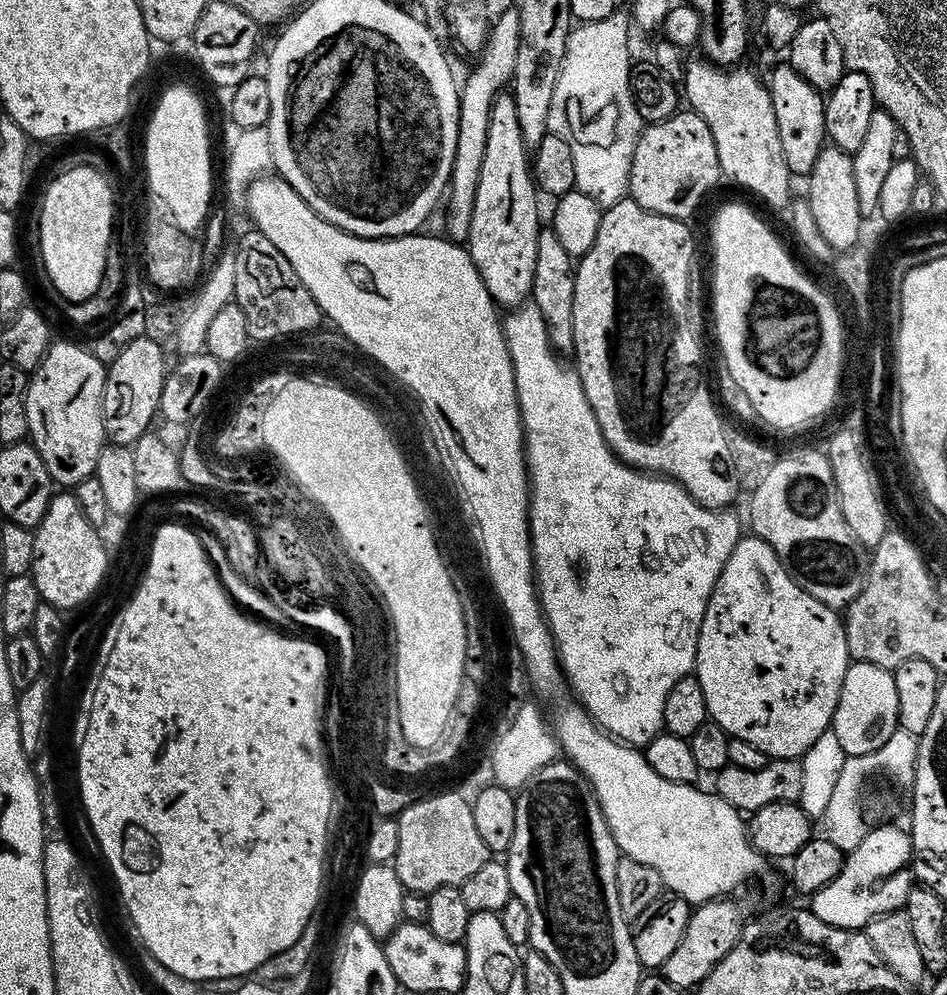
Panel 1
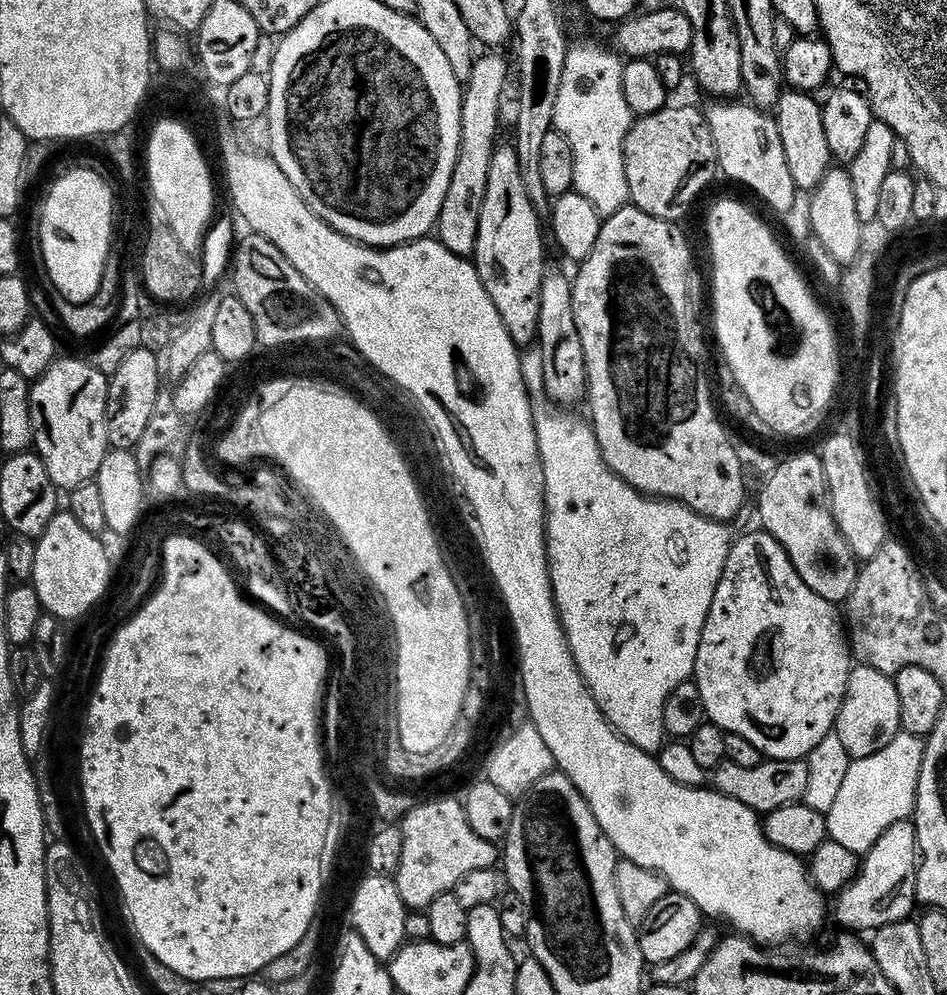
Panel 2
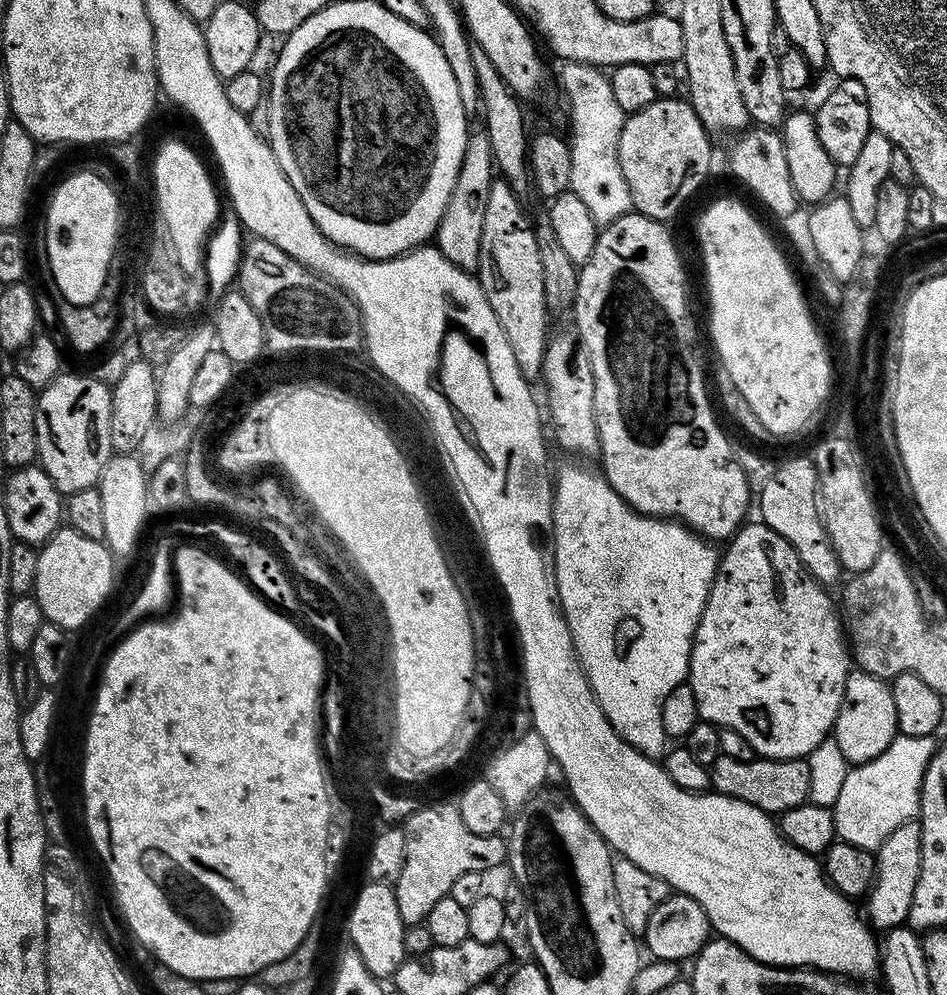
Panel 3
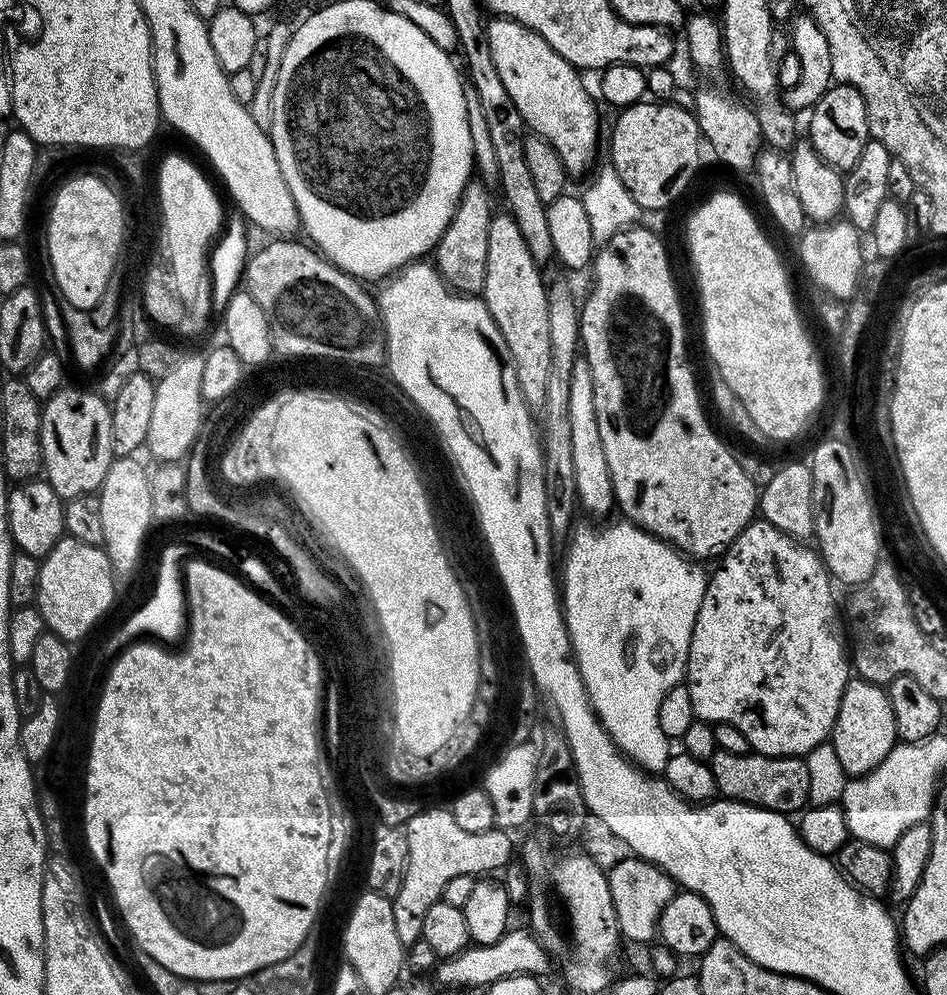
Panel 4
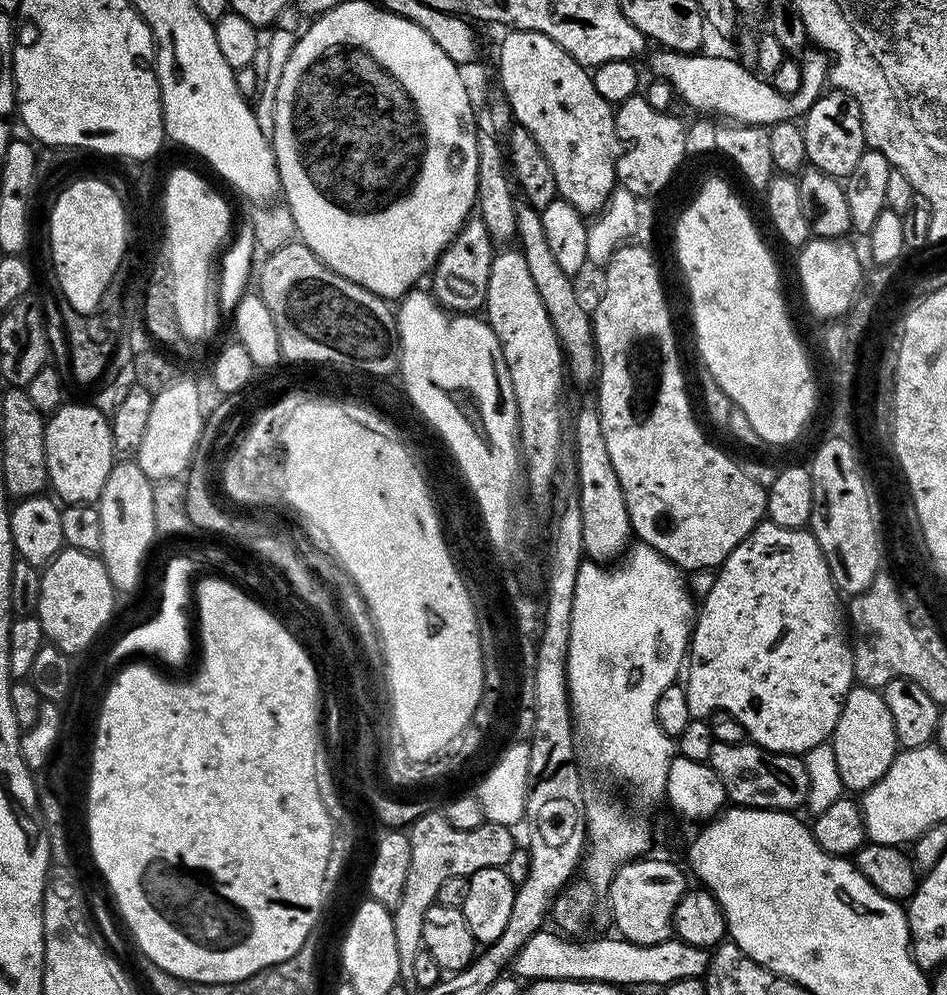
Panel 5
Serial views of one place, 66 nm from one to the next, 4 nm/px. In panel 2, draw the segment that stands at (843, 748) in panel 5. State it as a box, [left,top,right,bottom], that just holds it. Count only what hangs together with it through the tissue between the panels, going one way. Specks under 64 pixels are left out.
[835,664,902,760]

